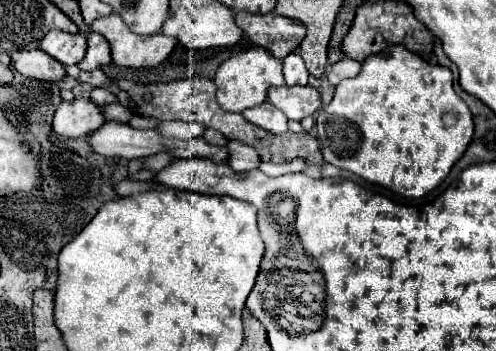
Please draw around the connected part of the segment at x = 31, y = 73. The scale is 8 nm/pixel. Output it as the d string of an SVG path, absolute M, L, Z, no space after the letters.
M42 49L34 51L16 51L12 57L12 65L24 77L40 79L40 81L62 81L66 77L66 69L56 63L56 59L48 57Z

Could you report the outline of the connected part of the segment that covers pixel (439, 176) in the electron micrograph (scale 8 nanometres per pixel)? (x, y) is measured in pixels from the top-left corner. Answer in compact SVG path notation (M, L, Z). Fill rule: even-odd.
M392 45L376 55L368 55L368 59L362 63L362 71L352 77L352 79L346 79L342 81L338 87L336 87L336 93L334 93L334 99L330 105L326 105L324 109L320 109L318 113L318 119L316 119L316 129L318 129L318 141L320 141L320 149L322 149L322 157L324 157L324 163L330 163L330 165L336 165L340 169L346 169L346 171L352 171L354 175L360 175L362 179L370 181L370 183L376 183L376 185L384 185L388 189L394 189L396 193L404 195L404 197L412 197L412 199L418 199L422 197L424 193L432 191L434 187L438 187L450 173L452 165L464 155L466 147L470 145L472 141L472 135L474 135L474 121L472 121L472 113L468 109L468 105L462 101L462 97L454 91L452 87L452 71L448 67L442 67L442 65L430 65L426 63L420 55L408 51L404 45Z

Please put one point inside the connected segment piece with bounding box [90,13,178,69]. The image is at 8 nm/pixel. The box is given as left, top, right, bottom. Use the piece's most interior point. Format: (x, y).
(128, 49)

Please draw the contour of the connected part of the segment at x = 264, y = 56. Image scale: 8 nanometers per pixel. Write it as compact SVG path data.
M252 47L248 51L242 51L242 53L230 57L228 61L224 61L220 65L220 69L216 71L214 83L218 87L218 91L216 91L216 103L224 111L242 113L248 107L256 107L256 105L264 103L270 87L284 85L282 61L276 59L276 57L272 57L272 55L268 55L268 51L264 51L262 47Z

